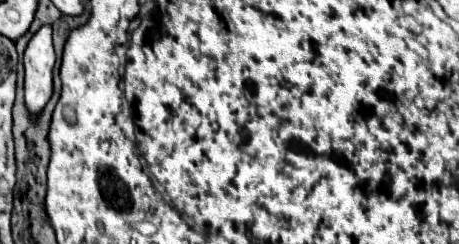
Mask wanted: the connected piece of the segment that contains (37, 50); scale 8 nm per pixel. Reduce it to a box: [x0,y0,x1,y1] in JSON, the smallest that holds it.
[24,25,54,113]

